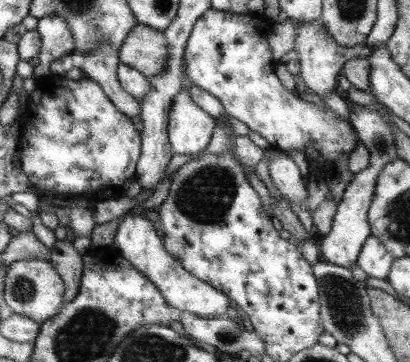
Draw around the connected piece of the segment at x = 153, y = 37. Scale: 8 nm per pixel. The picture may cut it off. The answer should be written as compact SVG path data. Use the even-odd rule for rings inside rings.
M142 24L132 28L117 51L121 64L137 70L146 78L163 72L168 62L166 37L162 32Z

